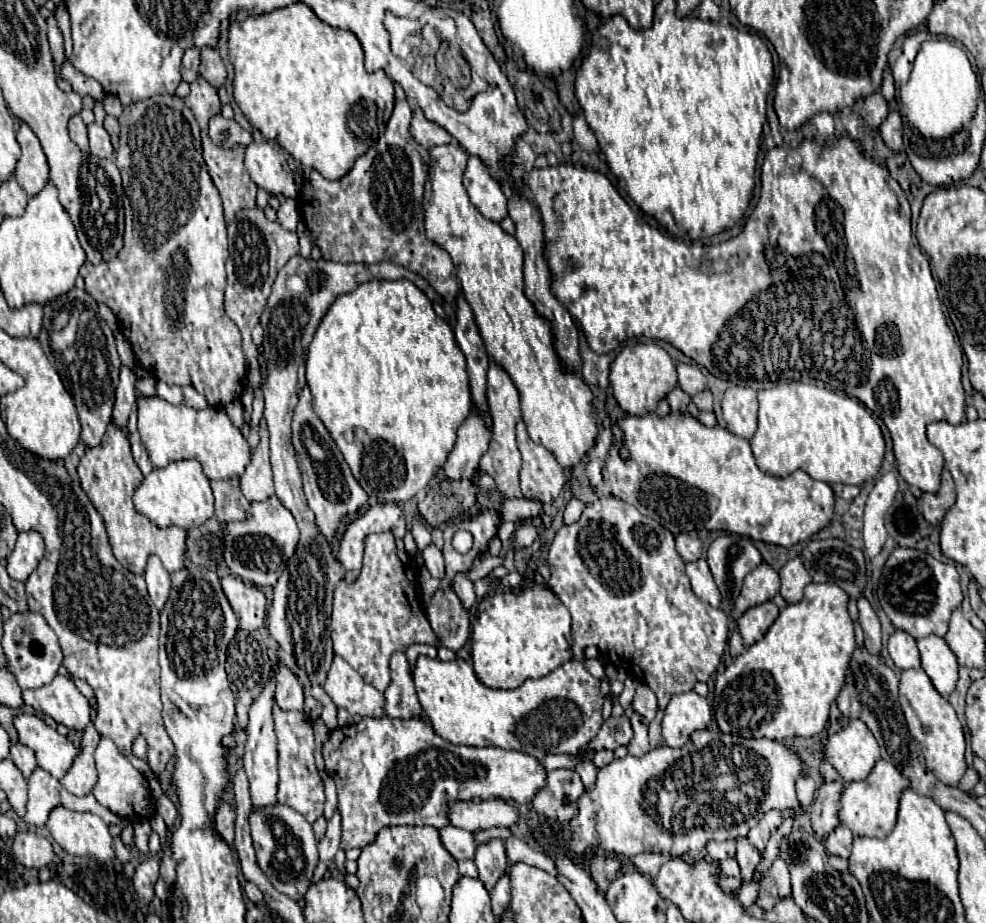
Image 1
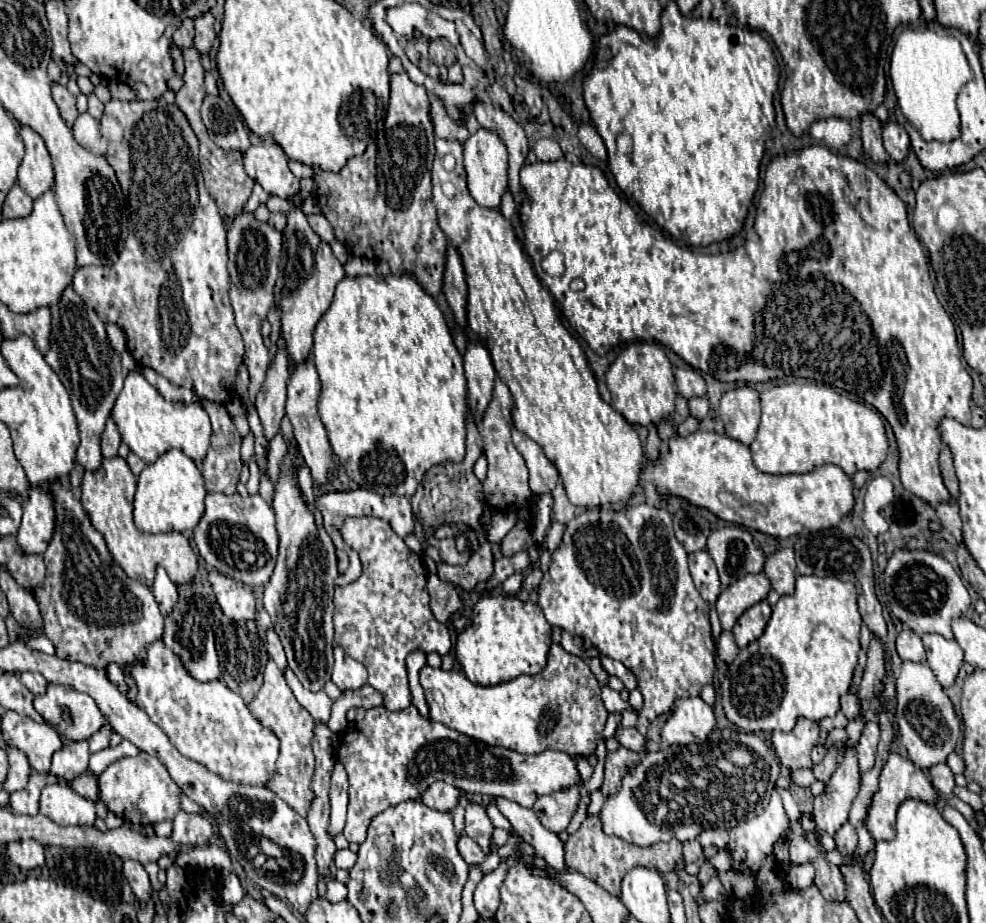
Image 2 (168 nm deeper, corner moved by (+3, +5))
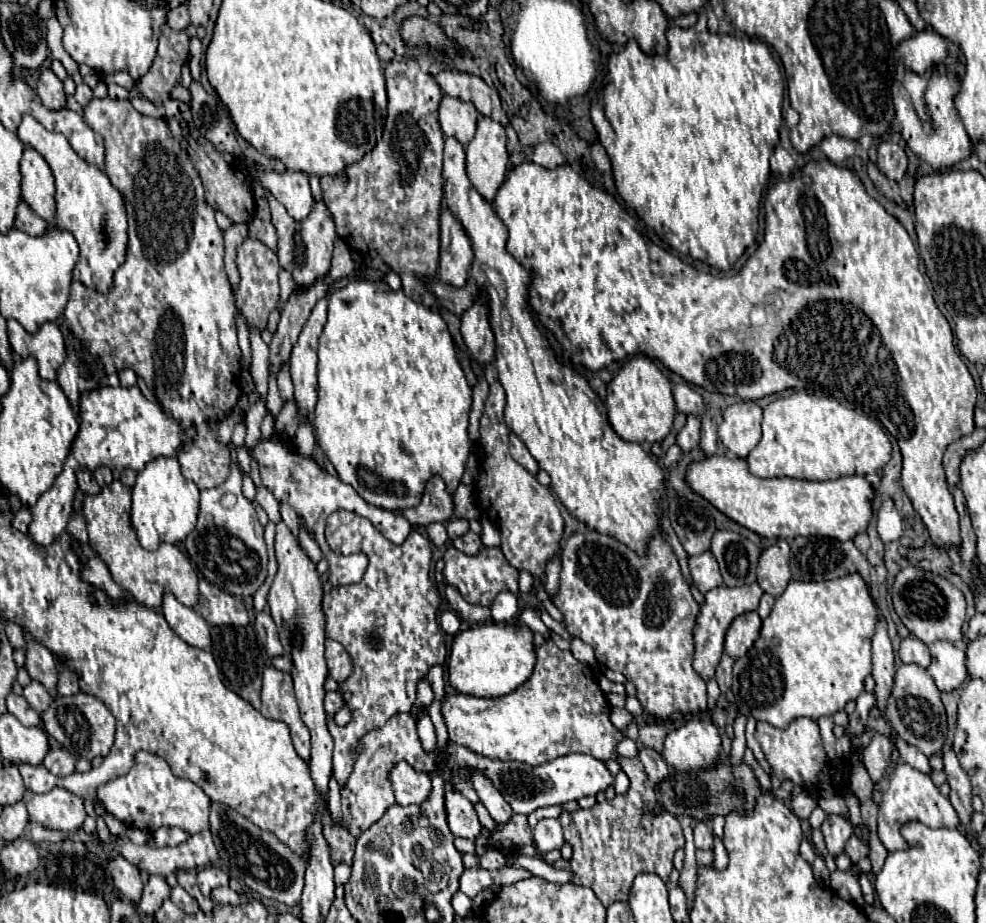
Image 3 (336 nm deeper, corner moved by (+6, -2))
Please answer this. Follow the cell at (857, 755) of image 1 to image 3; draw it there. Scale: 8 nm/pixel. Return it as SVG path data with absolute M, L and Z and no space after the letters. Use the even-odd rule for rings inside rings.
M875 733L869 741L869 745L863 749L861 757L869 777L873 781L881 781L887 765L889 765L889 739L881 733Z

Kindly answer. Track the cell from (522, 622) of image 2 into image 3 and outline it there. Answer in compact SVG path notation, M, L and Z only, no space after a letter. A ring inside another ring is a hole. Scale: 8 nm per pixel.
M483 623L477 627L467 629L465 633L457 633L453 647L451 647L451 655L449 655L449 683L455 691L465 693L465 695L475 695L475 697L501 697L507 695L511 691L515 691L519 685L523 685L533 669L535 669L535 643L533 643L533 631L525 625L519 623Z

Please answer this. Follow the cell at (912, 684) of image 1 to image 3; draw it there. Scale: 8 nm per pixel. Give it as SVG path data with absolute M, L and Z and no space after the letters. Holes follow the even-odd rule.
M909 663L901 665L895 673L895 685L889 697L889 707L887 707L889 721L895 729L895 733L907 741L909 745L917 747L923 755L933 757L943 751L945 739L947 739L947 715L945 707L939 697L939 689L933 681L933 677L923 669L921 665Z

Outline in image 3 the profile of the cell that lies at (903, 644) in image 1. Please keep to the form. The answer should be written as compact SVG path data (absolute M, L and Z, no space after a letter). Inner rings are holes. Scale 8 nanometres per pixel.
M909 635L907 639L901 641L901 647L899 647L899 659L903 663L917 663L921 667L927 667L931 657L929 657L929 649L923 641L919 641L917 637Z

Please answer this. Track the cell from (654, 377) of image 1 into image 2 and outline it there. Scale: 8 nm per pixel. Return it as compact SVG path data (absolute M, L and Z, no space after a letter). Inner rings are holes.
M634 342L626 346L620 356L614 360L606 372L606 384L612 394L612 406L626 418L630 424L650 426L668 418L674 410L676 382L672 374L672 364L658 344Z

